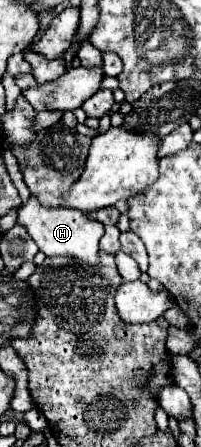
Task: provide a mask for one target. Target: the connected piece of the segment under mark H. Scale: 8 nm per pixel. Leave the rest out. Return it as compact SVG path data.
M30 199L26 205L18 209L18 223L24 225L30 233L30 237L36 241L38 249L46 253L48 257L64 255L76 261L84 261L88 265L98 265L98 239L104 233L104 225L88 219L84 213L78 213L74 209L48 209L38 205L38 201Z

